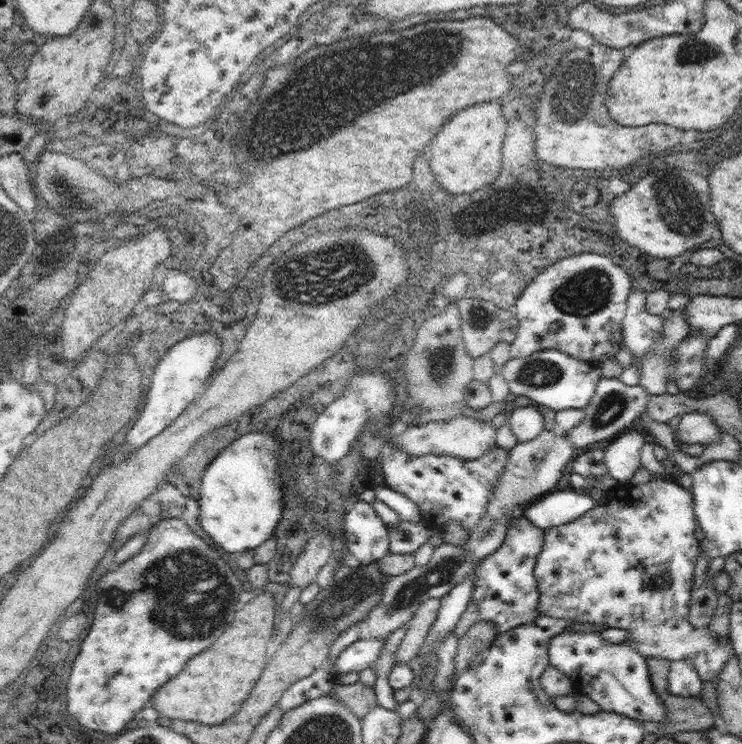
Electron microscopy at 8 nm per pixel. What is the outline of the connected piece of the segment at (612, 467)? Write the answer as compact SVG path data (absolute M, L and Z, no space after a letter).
M635 428L622 432L613 442L606 444L604 448L604 464L608 469L607 475L617 481L628 481L634 476L634 472L640 468L640 452L646 443L646 437Z

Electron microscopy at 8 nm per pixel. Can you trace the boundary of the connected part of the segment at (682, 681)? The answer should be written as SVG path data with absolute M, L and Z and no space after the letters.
M690 660L673 661L668 680L668 691L676 696L700 697L704 688L703 680Z

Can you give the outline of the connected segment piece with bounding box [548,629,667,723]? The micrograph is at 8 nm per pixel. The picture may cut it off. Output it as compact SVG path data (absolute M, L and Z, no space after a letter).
M566 629L550 640L548 656L552 665L570 677L574 683L574 693L590 697L600 706L601 711L622 714L640 722L666 722L667 709L650 681L647 657L631 648L628 643L607 642L597 631L570 632Z

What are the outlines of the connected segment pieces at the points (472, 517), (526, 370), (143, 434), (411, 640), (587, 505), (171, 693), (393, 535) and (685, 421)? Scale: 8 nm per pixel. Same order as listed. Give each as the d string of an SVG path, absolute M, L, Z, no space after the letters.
M392 447L388 456L382 456L384 480L392 490L405 494L422 510L422 516L432 516L434 522L445 524L457 520L468 532L484 517L490 495L496 489L496 481L506 466L506 454L494 448L486 458L466 460L444 454L410 455L398 447Z
M544 349L524 358L512 358L500 371L510 389L510 395L524 395L536 405L544 405L554 412L567 408L584 409L596 395L601 369L588 361L581 361L556 349Z
M198 334L186 340L180 340L175 345L171 345L167 351L161 352L149 386L150 391L147 393L146 405L138 420L127 432L125 441L121 443L124 448L122 452L126 458L168 428L186 410L186 407L204 392L206 380L216 372L214 364L220 354L220 348L222 348L222 342L214 338L212 334Z
M430 598L418 607L414 617L410 619L404 641L394 652L394 664L408 664L412 658L416 658L423 648L429 630L438 617L441 608L441 600Z
M551 491L545 498L531 503L522 516L528 517L532 523L542 530L573 521L586 511L592 510L596 502L586 494L572 491Z
M266 592L238 610L230 630L226 630L206 652L190 658L186 668L152 696L156 710L206 725L223 724L232 718L266 666L266 646L274 630L274 600L273 594Z
M400 521L398 526L388 528L389 550L394 554L413 554L432 536L432 530L420 522Z
M687 410L684 415L681 415L681 420L677 431L674 432L674 436L676 442L682 442L682 444L702 444L705 446L708 443L712 443L712 441L722 441L720 440L722 432L722 428L708 414L704 414L704 412L694 412L691 414Z

